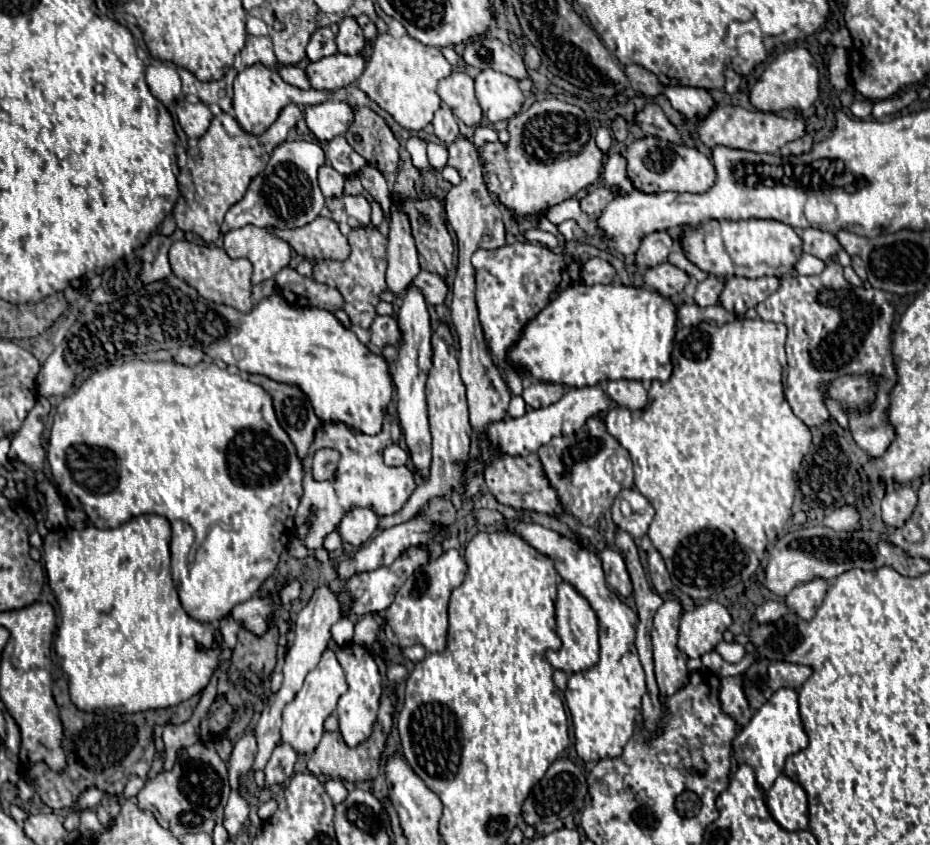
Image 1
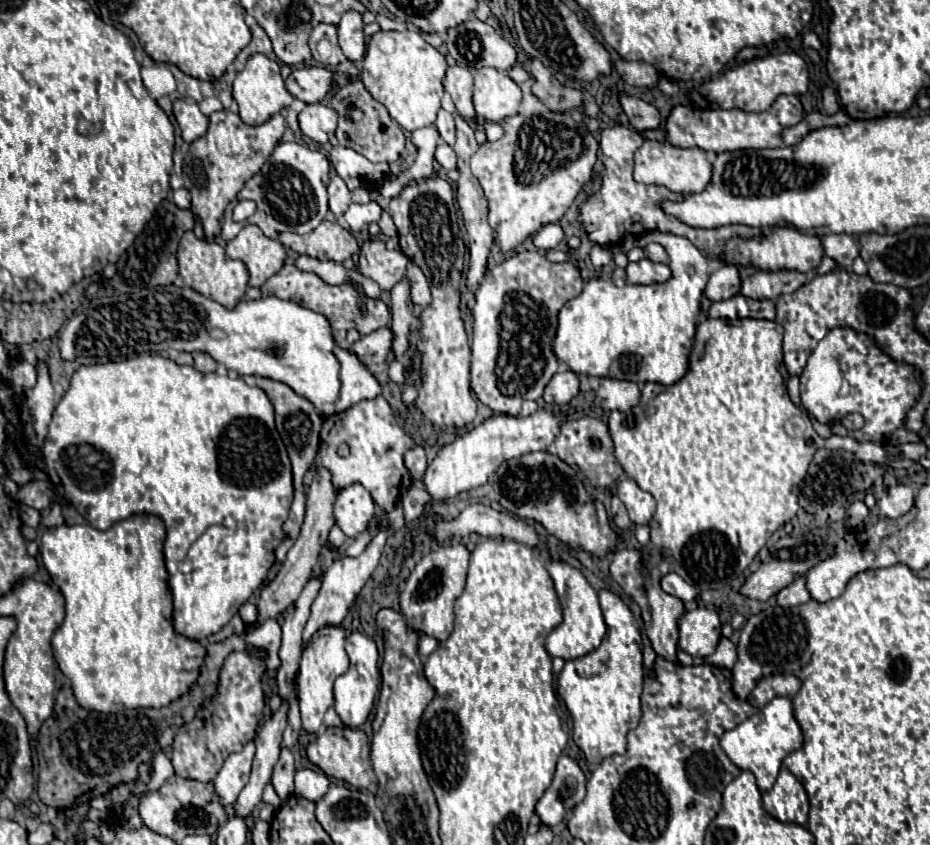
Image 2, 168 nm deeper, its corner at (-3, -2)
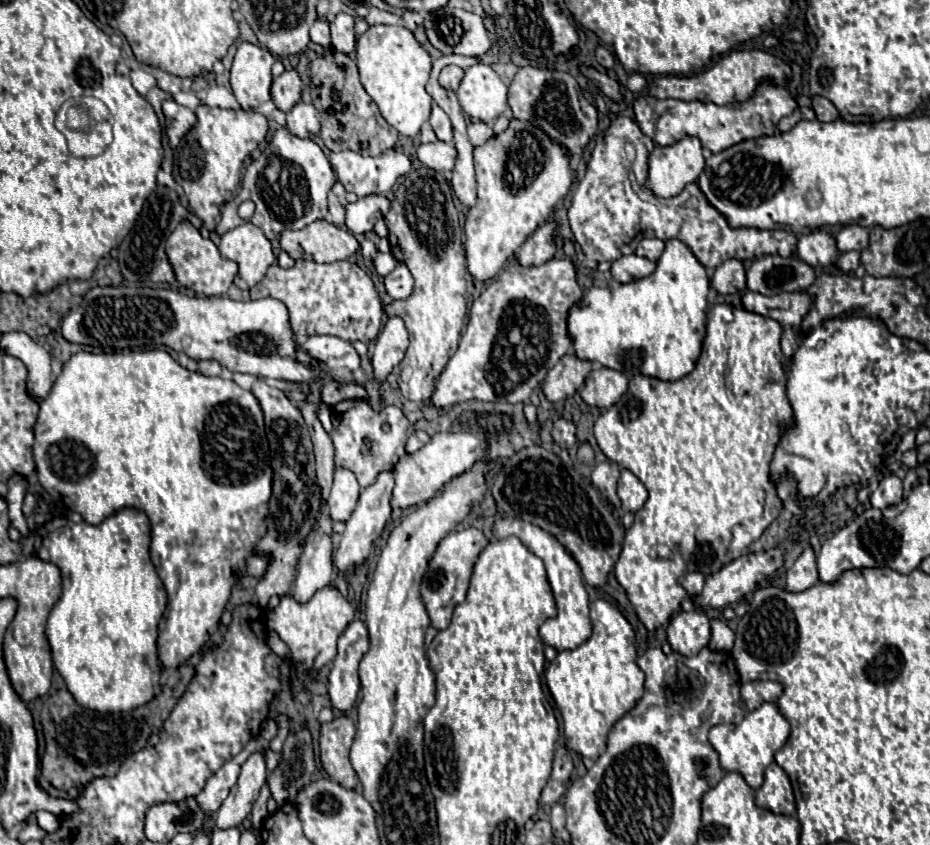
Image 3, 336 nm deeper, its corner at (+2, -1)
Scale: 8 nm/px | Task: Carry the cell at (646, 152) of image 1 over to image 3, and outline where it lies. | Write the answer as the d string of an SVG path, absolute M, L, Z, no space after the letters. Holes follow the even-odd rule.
M686 136L672 146L656 146L648 156L646 188L660 198L676 196L704 170L700 140Z

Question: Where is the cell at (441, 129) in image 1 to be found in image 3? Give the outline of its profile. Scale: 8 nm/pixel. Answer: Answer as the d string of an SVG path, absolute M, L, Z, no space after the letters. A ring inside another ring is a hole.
M432 104L430 126L434 128L438 140L442 140L442 142L452 142L452 126L450 126L450 118L446 116L446 112L444 112L438 104Z

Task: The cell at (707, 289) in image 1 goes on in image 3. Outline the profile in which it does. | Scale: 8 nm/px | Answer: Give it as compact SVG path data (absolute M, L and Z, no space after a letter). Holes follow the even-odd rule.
M726 260L716 268L710 278L710 286L724 296L734 296L746 288L746 272L740 260Z

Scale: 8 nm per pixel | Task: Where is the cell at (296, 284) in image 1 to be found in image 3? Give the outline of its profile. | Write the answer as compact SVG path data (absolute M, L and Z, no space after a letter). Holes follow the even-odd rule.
M296 260L296 264L288 270L272 264L268 268L268 274L250 288L250 298L264 298L266 292L268 296L278 298L286 304L292 330L298 338L332 334L348 342L360 340L368 344L378 336L382 328L384 306L378 292L374 290L374 284L362 268L348 260L330 264Z

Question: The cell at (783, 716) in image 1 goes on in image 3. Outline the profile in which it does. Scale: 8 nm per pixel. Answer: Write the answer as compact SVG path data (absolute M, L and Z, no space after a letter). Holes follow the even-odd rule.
M764 702L760 708L748 712L740 724L722 724L712 726L710 730L710 744L720 754L720 766L726 772L738 772L744 776L750 788L760 788L764 782L764 768L774 760L774 754L786 744L790 736L790 724L780 714L774 702Z

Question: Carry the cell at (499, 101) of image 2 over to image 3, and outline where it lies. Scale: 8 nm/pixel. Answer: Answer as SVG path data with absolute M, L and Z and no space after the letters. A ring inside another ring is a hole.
M488 64L470 66L456 90L462 110L484 124L492 124L508 110L508 86Z

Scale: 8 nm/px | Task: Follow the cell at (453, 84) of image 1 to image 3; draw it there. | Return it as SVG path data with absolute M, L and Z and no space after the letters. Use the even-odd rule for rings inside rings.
M446 66L442 72L440 72L440 84L446 88L446 90L452 90L456 92L456 88L460 86L460 80L464 78L464 70L458 68L458 66Z

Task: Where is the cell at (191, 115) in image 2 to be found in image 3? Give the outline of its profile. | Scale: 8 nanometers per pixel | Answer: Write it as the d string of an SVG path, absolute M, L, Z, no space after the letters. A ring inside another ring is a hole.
M166 100L162 104L162 110L166 116L166 134L170 138L170 146L176 148L178 142L188 134L188 130L196 126L196 114L174 100Z

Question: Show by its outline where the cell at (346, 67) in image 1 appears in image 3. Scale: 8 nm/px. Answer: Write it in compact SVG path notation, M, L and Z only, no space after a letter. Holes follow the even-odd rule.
M286 70L282 72L278 78L274 78L272 82L272 100L274 104L282 110L282 112L288 112L294 104L300 102L300 96L302 96L302 78L296 70Z

